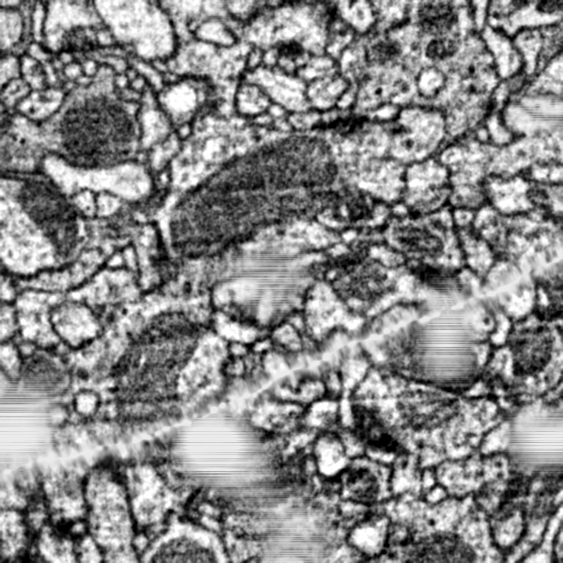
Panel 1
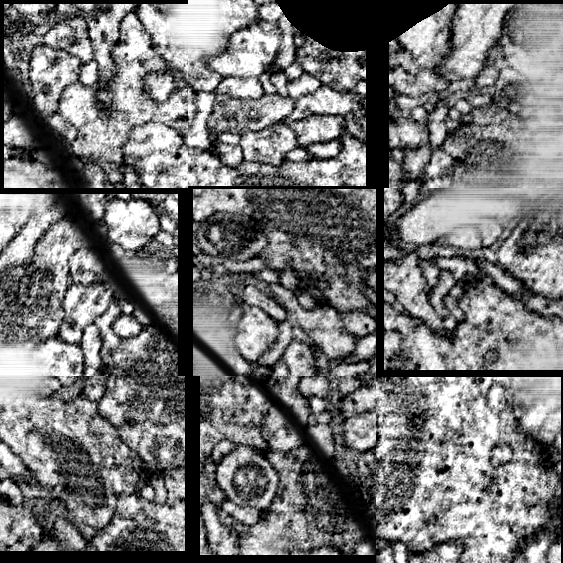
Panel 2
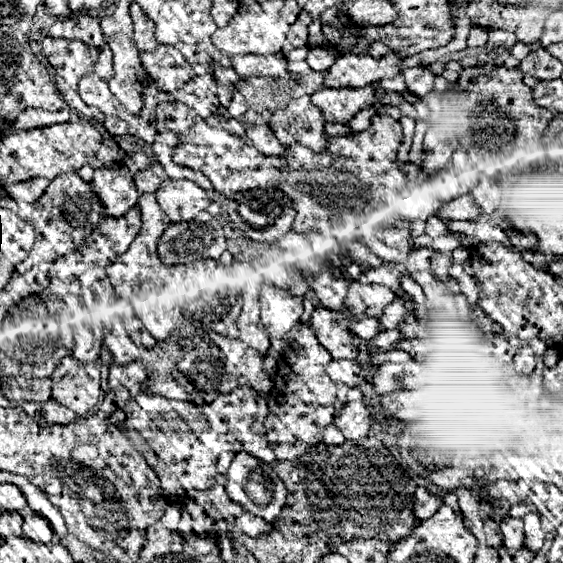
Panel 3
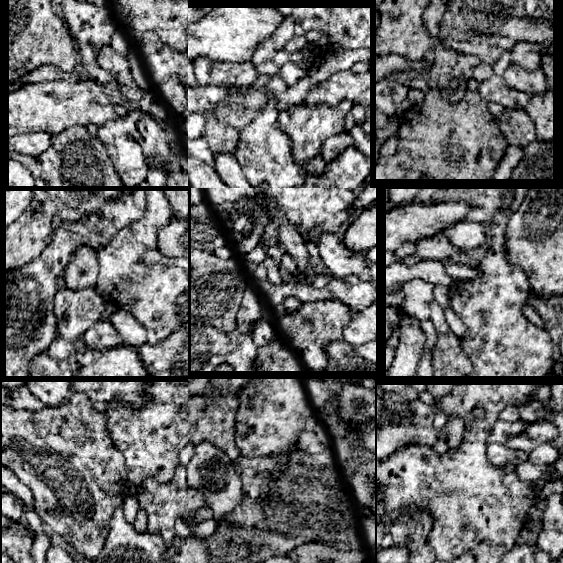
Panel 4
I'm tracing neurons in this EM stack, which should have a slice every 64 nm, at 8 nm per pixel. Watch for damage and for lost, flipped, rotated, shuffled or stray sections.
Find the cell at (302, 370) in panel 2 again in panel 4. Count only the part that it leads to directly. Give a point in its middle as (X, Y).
(301, 335)

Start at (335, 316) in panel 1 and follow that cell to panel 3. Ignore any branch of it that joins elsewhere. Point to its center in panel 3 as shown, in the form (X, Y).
(278, 312)

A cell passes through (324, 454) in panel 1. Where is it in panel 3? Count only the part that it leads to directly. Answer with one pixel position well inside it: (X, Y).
(303, 401)

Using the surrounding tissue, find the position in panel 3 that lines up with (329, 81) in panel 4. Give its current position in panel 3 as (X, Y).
(352, 60)

